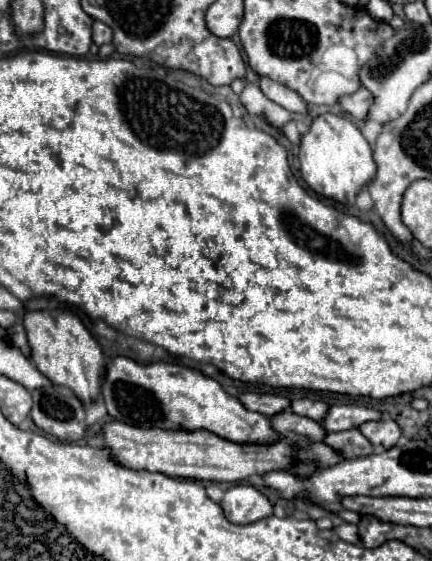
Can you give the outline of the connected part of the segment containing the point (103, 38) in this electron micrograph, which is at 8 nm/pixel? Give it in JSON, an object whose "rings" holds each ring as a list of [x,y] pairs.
{"rings":[[[93,21],[93,41],[95,41],[95,45],[111,43],[111,39],[113,39],[111,29],[101,21]]]}

